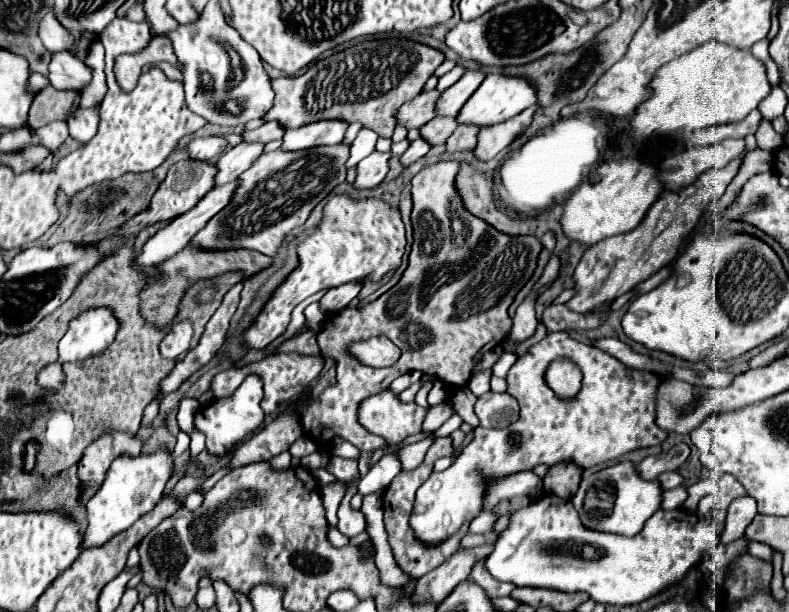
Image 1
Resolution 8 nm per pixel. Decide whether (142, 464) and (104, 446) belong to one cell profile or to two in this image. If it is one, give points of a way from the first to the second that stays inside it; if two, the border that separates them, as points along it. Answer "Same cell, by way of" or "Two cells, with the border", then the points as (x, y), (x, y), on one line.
Two cells, with the border (100, 488), (105, 482), (105, 477), (108, 475), (115, 459), (121, 458), (121, 455), (137, 457), (137, 455), (142, 454)

